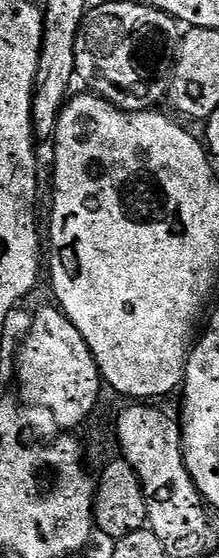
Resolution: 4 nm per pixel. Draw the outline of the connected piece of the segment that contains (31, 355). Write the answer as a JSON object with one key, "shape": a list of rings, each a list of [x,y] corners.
{"shape":[[[60,322],[52,334],[44,330],[44,334],[40,334],[40,342],[25,345],[24,348],[18,354],[18,384],[24,388],[24,398],[44,402],[44,380],[58,380],[58,414],[65,421],[63,431],[71,431],[79,422],[86,421],[96,401],[102,397],[102,391],[96,382],[96,358],[90,352],[82,332],[78,332],[72,323],[64,326],[64,322]]]}

